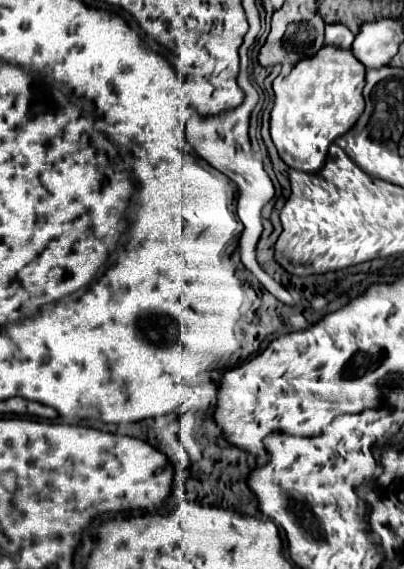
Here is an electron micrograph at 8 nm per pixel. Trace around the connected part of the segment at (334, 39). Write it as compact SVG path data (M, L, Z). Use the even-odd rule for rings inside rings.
M329 24L325 28L325 44L349 50L351 44L353 44L353 40L355 40L353 32L347 26L343 26L343 24Z

